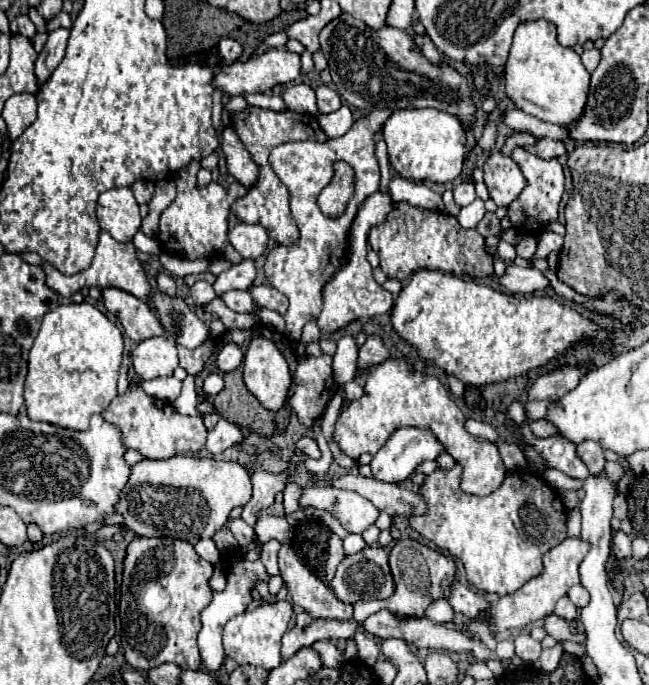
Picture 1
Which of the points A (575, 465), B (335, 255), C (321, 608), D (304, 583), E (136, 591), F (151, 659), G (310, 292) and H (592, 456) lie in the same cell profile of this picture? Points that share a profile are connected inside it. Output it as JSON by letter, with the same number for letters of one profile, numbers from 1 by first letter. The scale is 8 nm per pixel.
{"A":1,"B":2,"C":3,"D":3,"E":4,"F":4,"G":2,"H":5}

